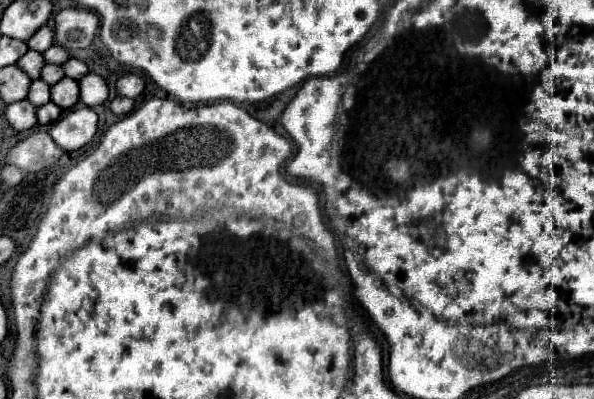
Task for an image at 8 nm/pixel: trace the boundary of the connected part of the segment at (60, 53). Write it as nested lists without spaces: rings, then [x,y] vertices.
[[[58,44],[50,46],[50,50],[46,50],[42,56],[44,56],[44,60],[46,60],[46,62],[50,62],[50,64],[60,64],[60,66],[70,58],[68,50],[66,50],[66,48],[62,48],[62,46],[58,46]]]

